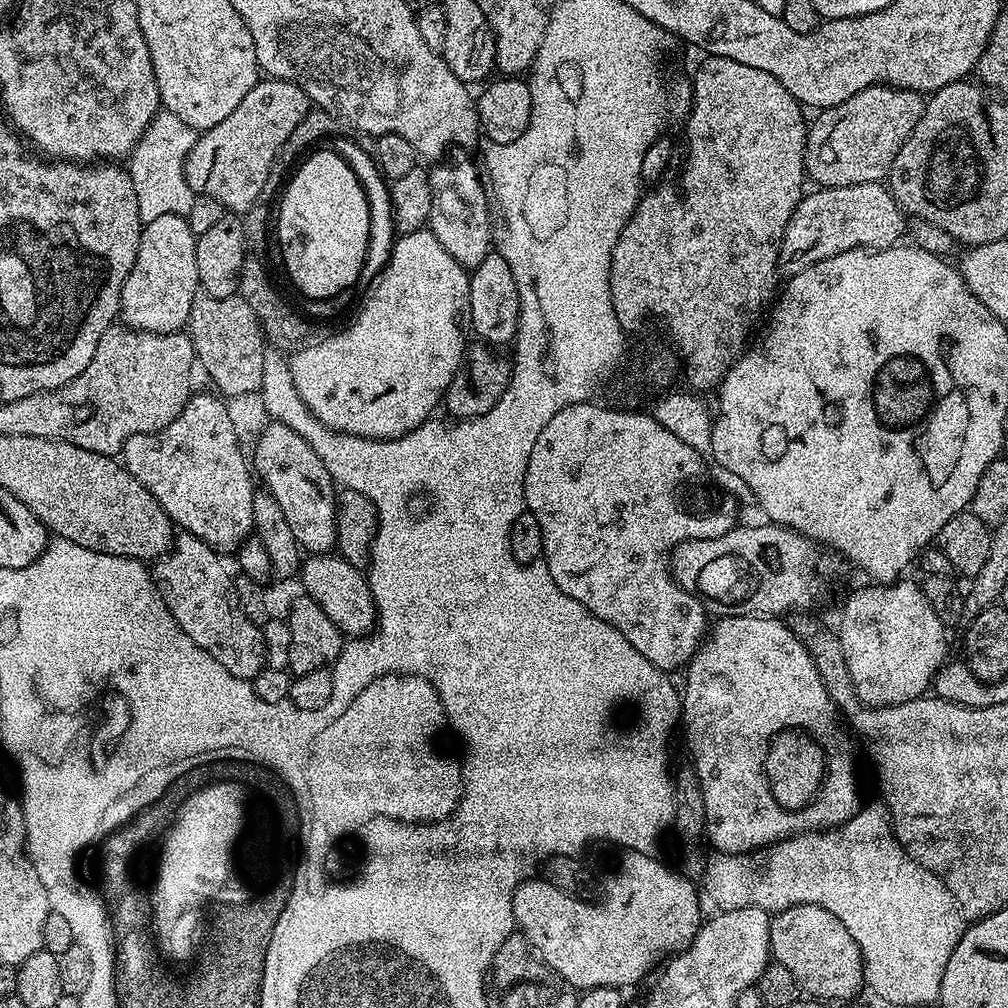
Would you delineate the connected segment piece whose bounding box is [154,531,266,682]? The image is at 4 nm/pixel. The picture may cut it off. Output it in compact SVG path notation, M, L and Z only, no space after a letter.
M181 531L172 548L155 561L154 579L176 625L210 658L222 662L234 678L251 682L266 666L264 634L261 625L250 622L238 602L233 573L224 569L221 553L202 538Z

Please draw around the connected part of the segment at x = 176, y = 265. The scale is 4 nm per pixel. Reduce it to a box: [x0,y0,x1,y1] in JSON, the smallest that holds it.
[119,214,200,332]

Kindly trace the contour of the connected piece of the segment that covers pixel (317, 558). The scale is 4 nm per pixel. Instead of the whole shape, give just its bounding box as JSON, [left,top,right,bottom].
[298,554,376,638]

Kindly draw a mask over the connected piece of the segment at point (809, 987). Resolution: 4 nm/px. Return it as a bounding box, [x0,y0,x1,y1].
[770,904,865,1002]

